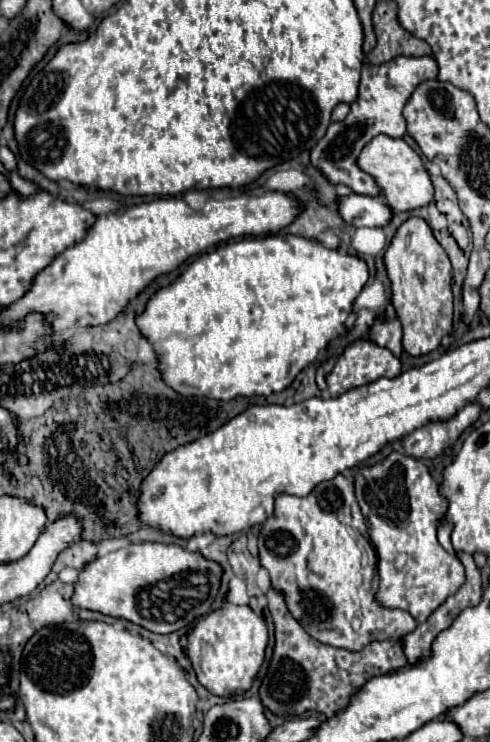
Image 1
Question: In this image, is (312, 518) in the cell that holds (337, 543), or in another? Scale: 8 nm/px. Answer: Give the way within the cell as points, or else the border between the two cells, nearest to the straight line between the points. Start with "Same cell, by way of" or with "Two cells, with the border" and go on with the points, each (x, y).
Same cell, by way of (331, 538), (317, 528)

